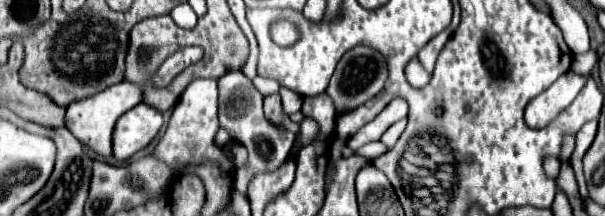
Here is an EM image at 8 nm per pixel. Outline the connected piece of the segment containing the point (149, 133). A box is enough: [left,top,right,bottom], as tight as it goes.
[113,102,163,160]

